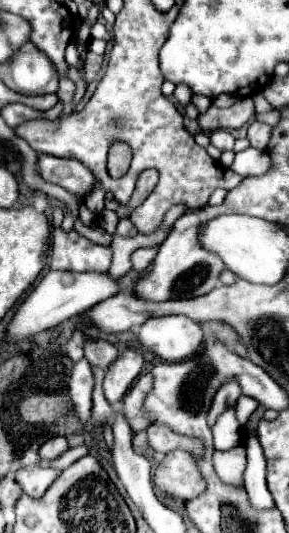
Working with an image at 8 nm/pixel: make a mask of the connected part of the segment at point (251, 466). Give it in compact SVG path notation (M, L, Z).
M247 430L245 450L247 450L245 490L249 494L249 502L255 508L273 508L273 498L265 484L265 456L263 456L263 450L259 446L255 432Z

